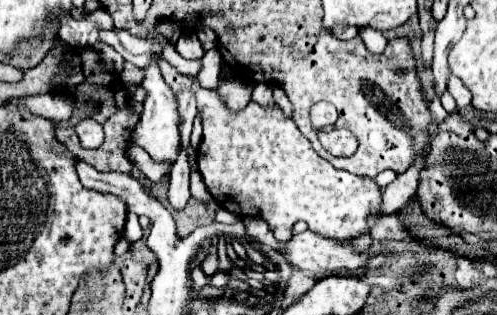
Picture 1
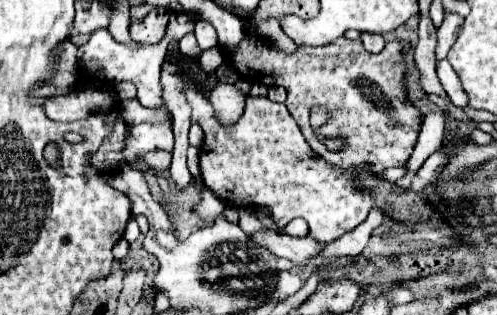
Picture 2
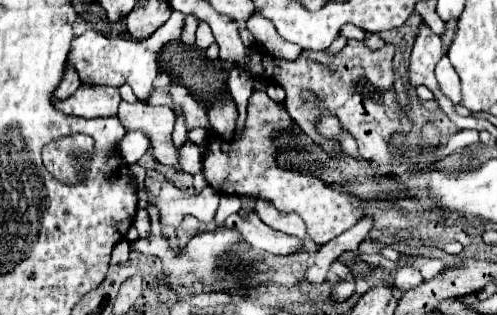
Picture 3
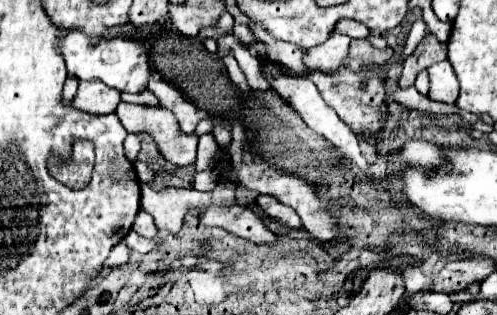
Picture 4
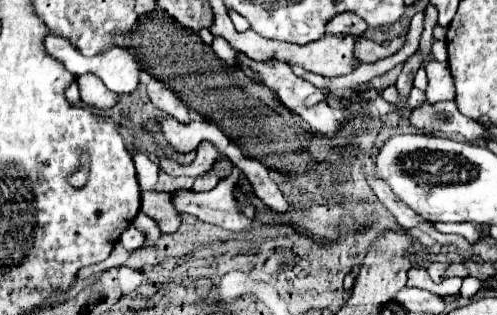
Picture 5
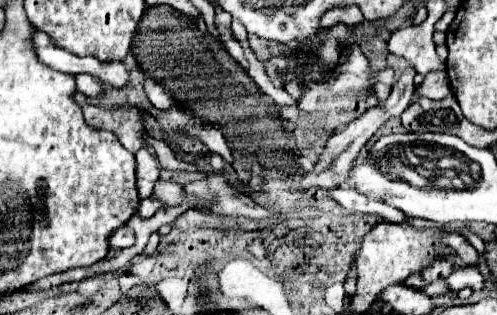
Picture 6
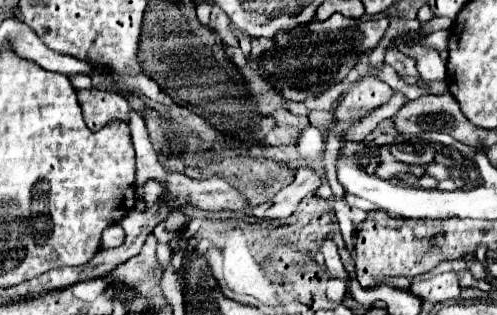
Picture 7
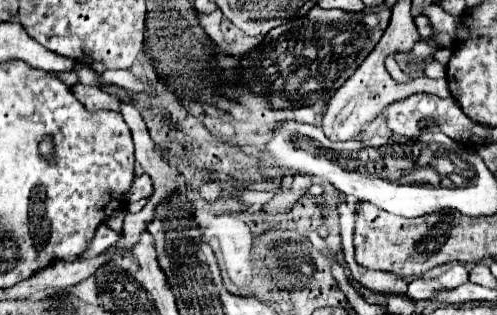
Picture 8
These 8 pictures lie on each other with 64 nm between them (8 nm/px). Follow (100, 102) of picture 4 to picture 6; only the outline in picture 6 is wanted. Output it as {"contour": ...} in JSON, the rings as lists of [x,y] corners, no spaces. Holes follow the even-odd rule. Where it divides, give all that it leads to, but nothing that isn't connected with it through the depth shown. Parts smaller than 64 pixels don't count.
{"contour":[[[80,74],[78,76],[78,90],[84,94],[84,92],[104,92],[104,84],[100,84],[94,76],[90,74]]]}

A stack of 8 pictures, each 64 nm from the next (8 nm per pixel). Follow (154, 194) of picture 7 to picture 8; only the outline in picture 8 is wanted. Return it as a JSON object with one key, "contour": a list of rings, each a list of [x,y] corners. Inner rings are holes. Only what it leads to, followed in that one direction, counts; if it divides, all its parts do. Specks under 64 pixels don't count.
{"contour":[[[136,176],[134,182],[132,182],[132,188],[130,188],[130,194],[128,194],[128,200],[134,202],[134,200],[142,200],[142,198],[150,198],[154,192],[154,186],[152,186],[152,180],[148,176]]]}

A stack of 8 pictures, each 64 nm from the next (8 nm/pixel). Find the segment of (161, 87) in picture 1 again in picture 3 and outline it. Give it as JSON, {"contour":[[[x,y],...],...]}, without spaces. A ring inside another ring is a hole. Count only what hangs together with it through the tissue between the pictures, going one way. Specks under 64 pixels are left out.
{"contour":[[[172,12],[168,22],[152,38],[142,40],[142,42],[134,42],[134,40],[126,40],[126,38],[110,38],[98,30],[88,30],[86,34],[72,40],[72,50],[68,54],[68,60],[80,74],[82,82],[104,84],[104,86],[114,86],[114,88],[118,88],[122,84],[130,84],[136,98],[146,102],[154,90],[152,82],[160,72],[158,54],[164,44],[168,44],[170,40],[178,40],[182,36],[184,18],[186,16],[182,12]],[[130,132],[128,138],[122,138],[118,144],[118,152],[126,164],[136,164],[144,152],[150,148],[150,136],[144,132]]]}

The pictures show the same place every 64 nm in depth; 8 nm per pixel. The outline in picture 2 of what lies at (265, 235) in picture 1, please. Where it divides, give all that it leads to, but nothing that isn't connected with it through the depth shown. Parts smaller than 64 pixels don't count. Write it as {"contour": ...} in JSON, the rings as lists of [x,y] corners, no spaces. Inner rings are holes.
{"contour":[[[240,208],[240,228],[246,232],[246,234],[254,234],[258,230],[266,230],[266,226],[258,220],[256,212],[252,208]]]}

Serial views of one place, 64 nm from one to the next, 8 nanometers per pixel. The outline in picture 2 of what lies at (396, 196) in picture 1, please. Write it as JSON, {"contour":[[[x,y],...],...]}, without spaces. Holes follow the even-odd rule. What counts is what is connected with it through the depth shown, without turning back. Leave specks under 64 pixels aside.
{"contour":[[[438,108],[430,110],[424,118],[424,124],[422,124],[422,130],[420,130],[420,138],[418,138],[418,144],[406,164],[406,176],[396,182],[396,188],[398,192],[404,192],[404,190],[410,190],[412,186],[412,178],[416,176],[416,172],[422,168],[422,164],[426,162],[426,158],[436,152],[440,146],[442,146],[442,134],[444,134],[444,126],[446,126],[446,114]]]}

